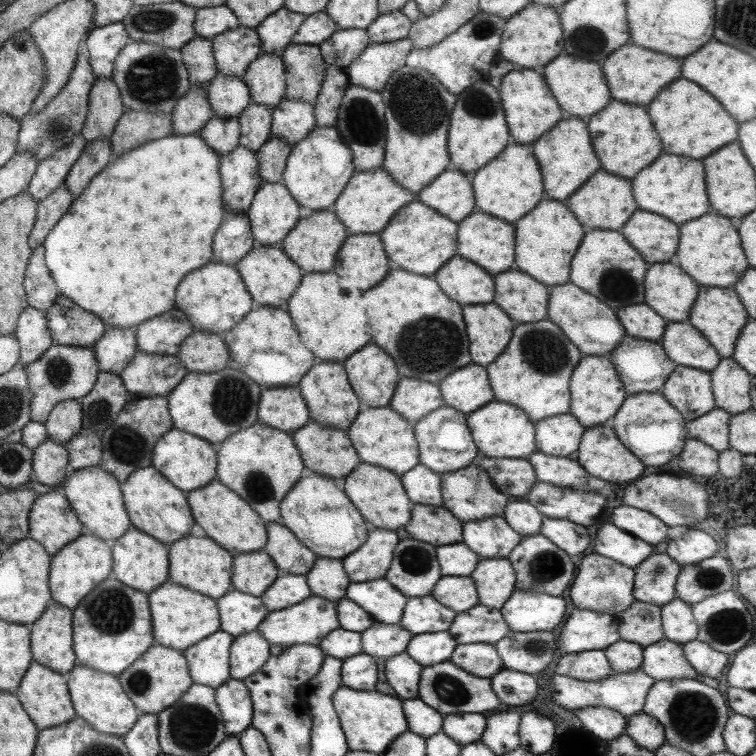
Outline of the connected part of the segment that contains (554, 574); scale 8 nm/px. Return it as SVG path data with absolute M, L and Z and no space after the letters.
M541 533L522 537L506 558L515 573L514 590L532 590L553 596L559 596L572 582L577 567L575 560L569 560L569 555L541 536Z

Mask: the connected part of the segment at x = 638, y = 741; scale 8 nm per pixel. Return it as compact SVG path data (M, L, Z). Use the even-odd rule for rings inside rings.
M643 711L626 719L624 733L638 747L652 753L666 742L663 726Z

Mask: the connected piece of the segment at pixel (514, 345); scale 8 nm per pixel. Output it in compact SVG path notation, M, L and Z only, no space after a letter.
M547 318L541 322L518 323L514 328L507 348L486 367L492 400L506 402L523 410L533 424L569 413L569 380L582 355L561 329Z

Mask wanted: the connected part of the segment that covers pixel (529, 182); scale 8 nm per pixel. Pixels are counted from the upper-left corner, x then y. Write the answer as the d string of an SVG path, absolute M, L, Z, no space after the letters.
M510 141L493 160L475 171L472 193L476 210L505 222L514 224L528 213L545 198L539 165L530 147Z

